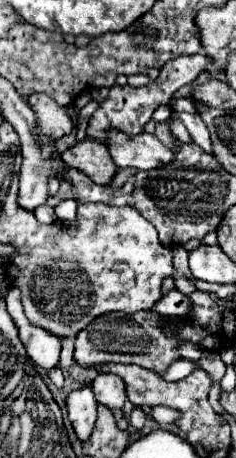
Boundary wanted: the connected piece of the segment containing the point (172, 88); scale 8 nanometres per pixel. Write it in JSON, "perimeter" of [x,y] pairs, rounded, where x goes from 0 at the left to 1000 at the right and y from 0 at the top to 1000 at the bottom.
{"perimeter":[[[843,116],[843,120],[750,124],[750,129],[716,133],[716,138],[682,151],[674,168],[665,168],[657,177],[640,177],[631,186],[614,186],[614,190],[555,190],[555,186],[521,186],[521,190],[513,190],[513,186],[479,186],[479,190],[462,194],[462,212],[453,212],[436,225],[419,225],[419,238],[411,238],[411,242],[386,251],[386,260],[377,260],[369,303],[386,303],[386,308],[428,308],[428,312],[453,317],[453,290],[462,290],[470,282],[479,282],[479,286],[521,286],[521,290],[547,295],[547,299],[606,290],[606,282],[614,282],[614,273],[631,269],[648,242],[657,242],[674,229],[708,229],[716,216],[725,216],[725,207],[733,207],[750,194],[767,194],[775,186],[826,177],[835,164],[869,151],[877,133],[886,133],[886,129],[877,129],[869,120],[852,120],[852,116]]]}

